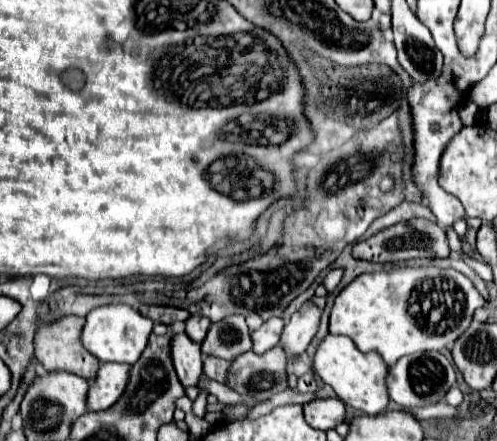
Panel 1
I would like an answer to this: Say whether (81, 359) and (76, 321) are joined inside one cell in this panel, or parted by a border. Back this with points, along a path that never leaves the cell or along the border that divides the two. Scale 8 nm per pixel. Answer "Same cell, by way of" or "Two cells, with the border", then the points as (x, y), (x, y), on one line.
Same cell, by way of (76, 348)

